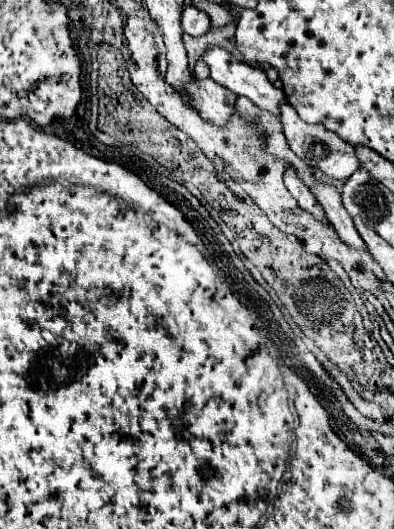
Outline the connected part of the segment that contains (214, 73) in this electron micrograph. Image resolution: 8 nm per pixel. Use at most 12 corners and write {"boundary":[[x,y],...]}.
{"boundary":[[213,45],[201,61],[215,83],[279,115],[287,101],[261,69]]}

